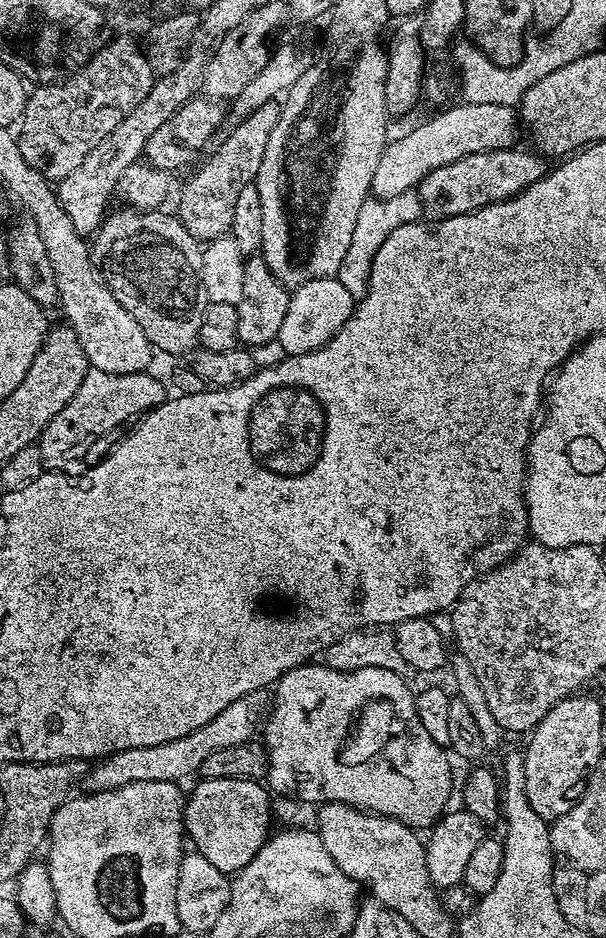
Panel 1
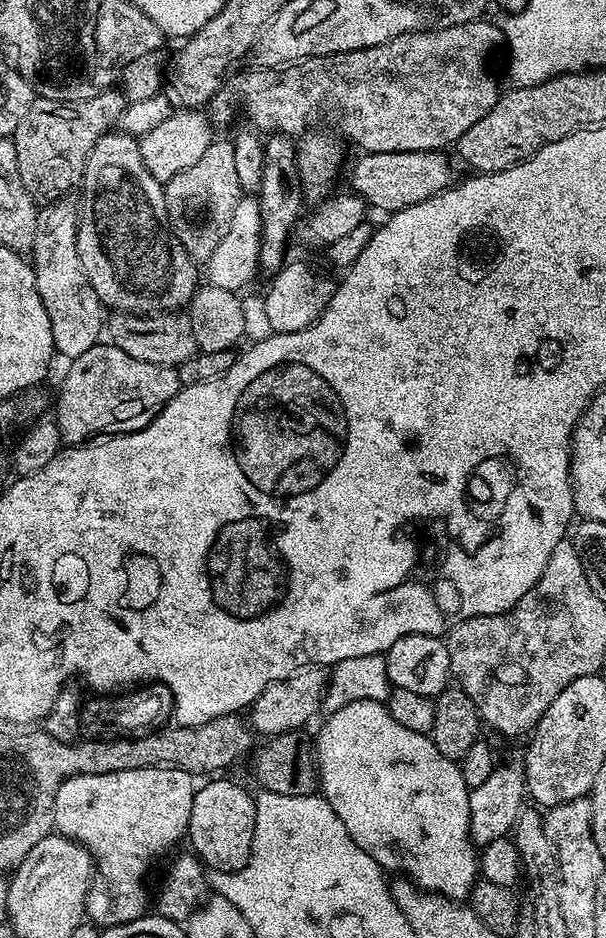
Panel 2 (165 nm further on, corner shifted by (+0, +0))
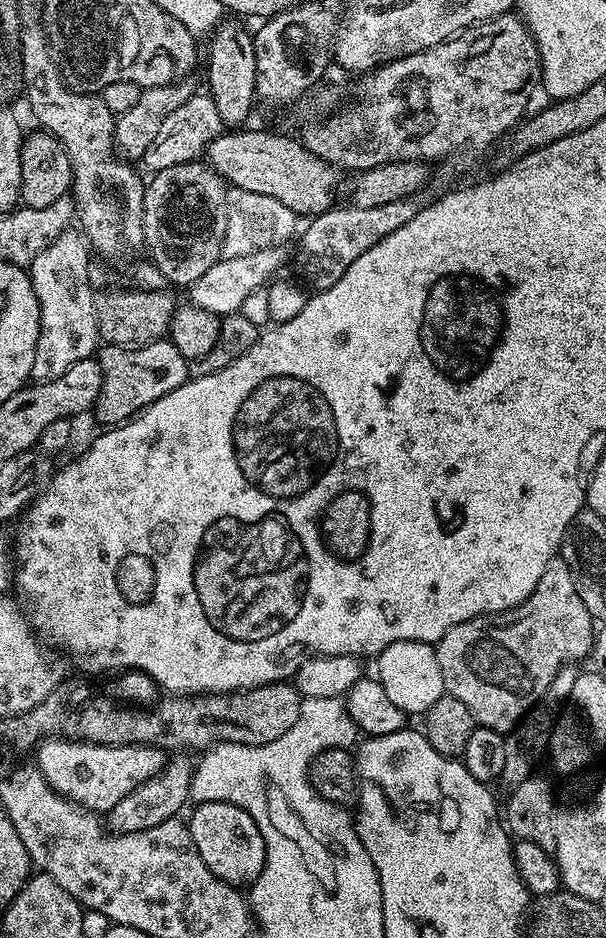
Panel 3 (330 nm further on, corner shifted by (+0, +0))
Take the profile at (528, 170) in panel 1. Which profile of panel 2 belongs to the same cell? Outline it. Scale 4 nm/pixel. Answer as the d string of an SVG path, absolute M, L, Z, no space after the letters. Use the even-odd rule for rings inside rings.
M443 151L369 152L360 154L352 164L351 191L364 199L365 205L381 208L384 214L401 212L444 191L453 183L452 164Z

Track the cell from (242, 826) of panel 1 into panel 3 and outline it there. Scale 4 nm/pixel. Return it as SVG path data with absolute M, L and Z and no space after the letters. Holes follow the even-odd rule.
M215 800L193 807L192 817L186 823L202 862L218 878L233 886L250 886L260 877L266 862L266 846L252 815L230 802Z

